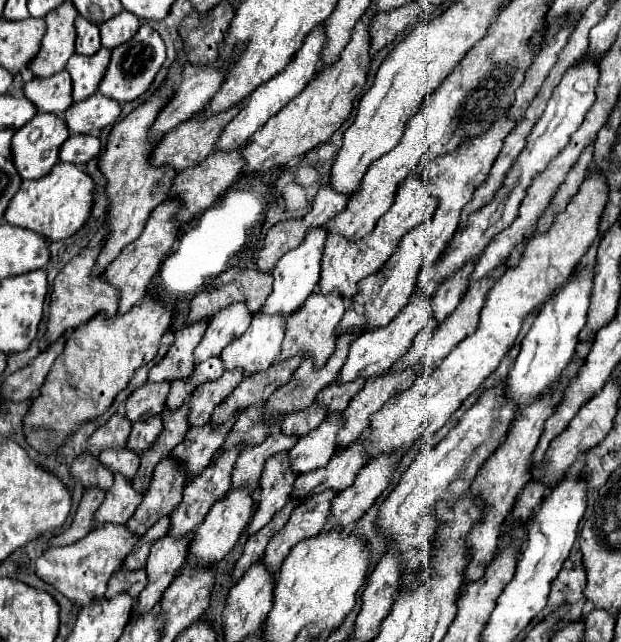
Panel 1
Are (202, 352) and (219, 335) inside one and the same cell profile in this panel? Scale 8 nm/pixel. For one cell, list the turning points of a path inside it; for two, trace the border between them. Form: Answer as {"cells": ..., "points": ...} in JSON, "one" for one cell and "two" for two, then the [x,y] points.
{"cells":"one","points":[[212,345]]}

